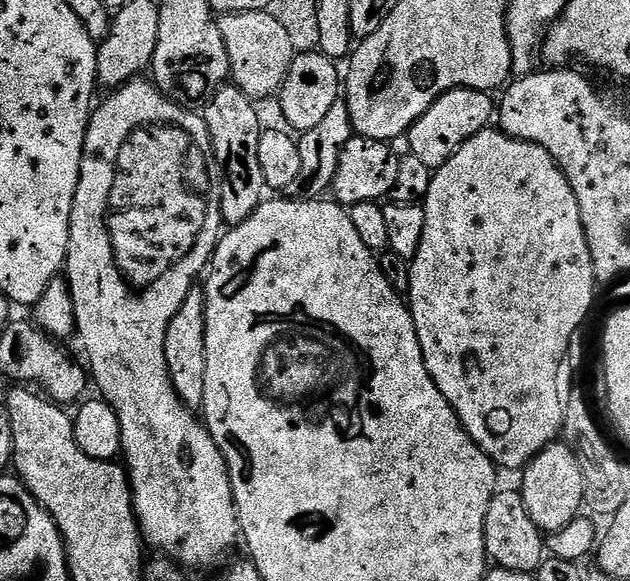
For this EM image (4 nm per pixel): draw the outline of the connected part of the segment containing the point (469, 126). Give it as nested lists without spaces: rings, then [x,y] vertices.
[[[455,88],[444,92],[436,99],[434,106],[414,122],[414,126],[406,134],[408,140],[407,151],[417,156],[421,162],[426,162],[433,170],[441,168],[463,144],[470,142],[474,134],[489,127],[494,120],[494,100],[486,92],[470,90],[469,88]]]

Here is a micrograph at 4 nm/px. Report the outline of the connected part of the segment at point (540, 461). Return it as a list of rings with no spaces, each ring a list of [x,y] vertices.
[[[553,442],[540,451],[529,464],[522,469],[518,491],[522,502],[526,502],[526,514],[545,534],[555,534],[570,522],[574,522],[582,512],[584,505],[584,479],[582,466],[567,442]]]

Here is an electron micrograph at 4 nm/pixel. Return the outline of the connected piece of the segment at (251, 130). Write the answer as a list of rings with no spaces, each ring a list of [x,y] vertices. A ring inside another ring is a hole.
[[[231,82],[219,88],[207,101],[206,107],[208,109],[203,109],[202,115],[208,123],[216,163],[222,166],[218,172],[220,213],[225,225],[235,226],[246,222],[246,218],[254,214],[266,196],[262,166],[258,162],[258,138],[262,123],[260,124],[260,116],[256,113],[257,105],[252,97]]]

